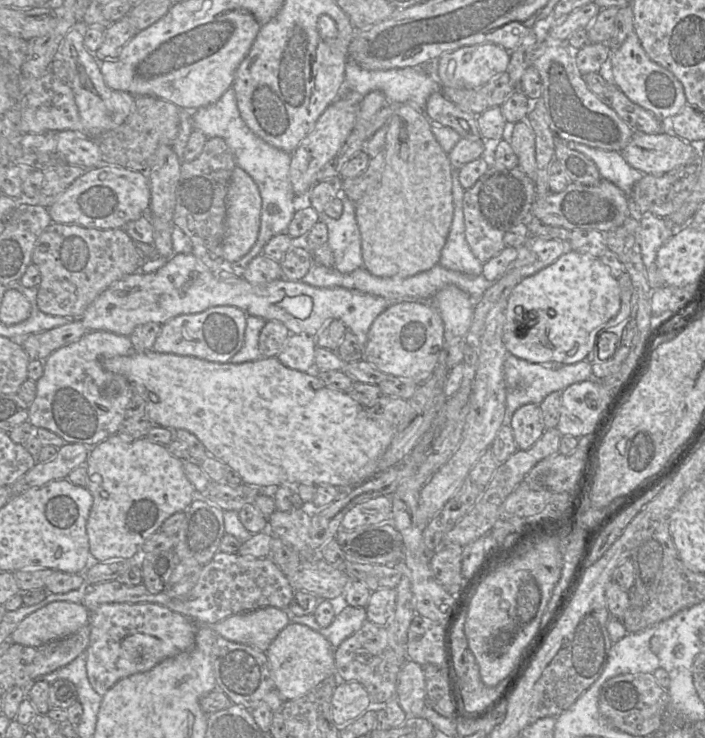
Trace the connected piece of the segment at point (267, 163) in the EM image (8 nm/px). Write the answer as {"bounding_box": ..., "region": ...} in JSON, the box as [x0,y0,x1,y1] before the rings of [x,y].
{"bounding_box":[192,86,294,277],"region":[[[231,86],[218,101],[192,112],[194,129],[201,130],[208,138],[221,137],[230,147],[236,164],[243,168],[256,182],[262,199],[260,228],[255,245],[242,258],[232,264],[231,270],[237,277],[242,277],[248,264],[262,254],[263,247],[274,236],[286,233],[294,216],[294,192],[290,181],[291,154],[280,150],[258,137],[243,121],[238,106],[236,93]]]}

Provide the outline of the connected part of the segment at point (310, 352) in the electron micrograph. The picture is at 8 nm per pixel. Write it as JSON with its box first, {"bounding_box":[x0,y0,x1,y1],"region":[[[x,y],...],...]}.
{"bounding_box":[276,334,317,375],"region":[[[306,334],[289,335],[283,349],[276,358],[286,367],[317,375],[314,365],[315,338]]]}

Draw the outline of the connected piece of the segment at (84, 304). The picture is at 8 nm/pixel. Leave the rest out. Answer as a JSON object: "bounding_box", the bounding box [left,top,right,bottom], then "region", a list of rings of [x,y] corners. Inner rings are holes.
{"bounding_box":[32,223,145,318],"region":[[[52,223],[37,238],[32,263],[41,274],[37,306],[52,316],[80,318],[88,306],[111,284],[139,271],[145,258],[123,228],[86,228]]]}

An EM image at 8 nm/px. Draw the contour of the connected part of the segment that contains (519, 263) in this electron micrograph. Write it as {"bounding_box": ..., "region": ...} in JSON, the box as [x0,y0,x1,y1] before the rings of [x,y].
{"bounding_box":[511,235,569,278],"region":[[[529,235],[527,242],[519,248],[519,255],[511,267],[517,268],[522,278],[526,278],[549,266],[569,250],[566,241]]]}

